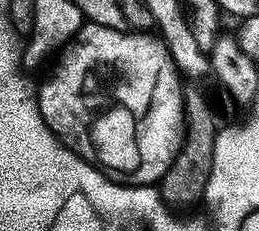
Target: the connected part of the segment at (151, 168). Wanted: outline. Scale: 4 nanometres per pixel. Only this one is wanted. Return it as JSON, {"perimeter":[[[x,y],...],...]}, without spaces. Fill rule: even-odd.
{"perimeter":[[[83,24],[65,46],[54,74],[37,90],[38,106],[58,140],[106,174],[109,181],[153,186],[161,182],[182,146],[184,85],[178,82],[180,70],[169,55],[146,57],[145,47],[125,36],[130,35],[121,29]]]}

